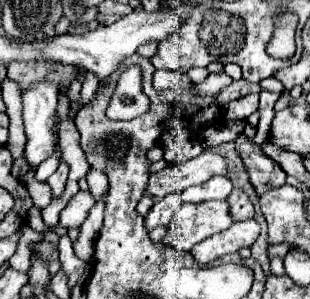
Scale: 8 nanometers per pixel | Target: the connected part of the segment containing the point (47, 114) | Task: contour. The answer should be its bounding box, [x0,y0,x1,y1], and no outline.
[24,82,56,166]

